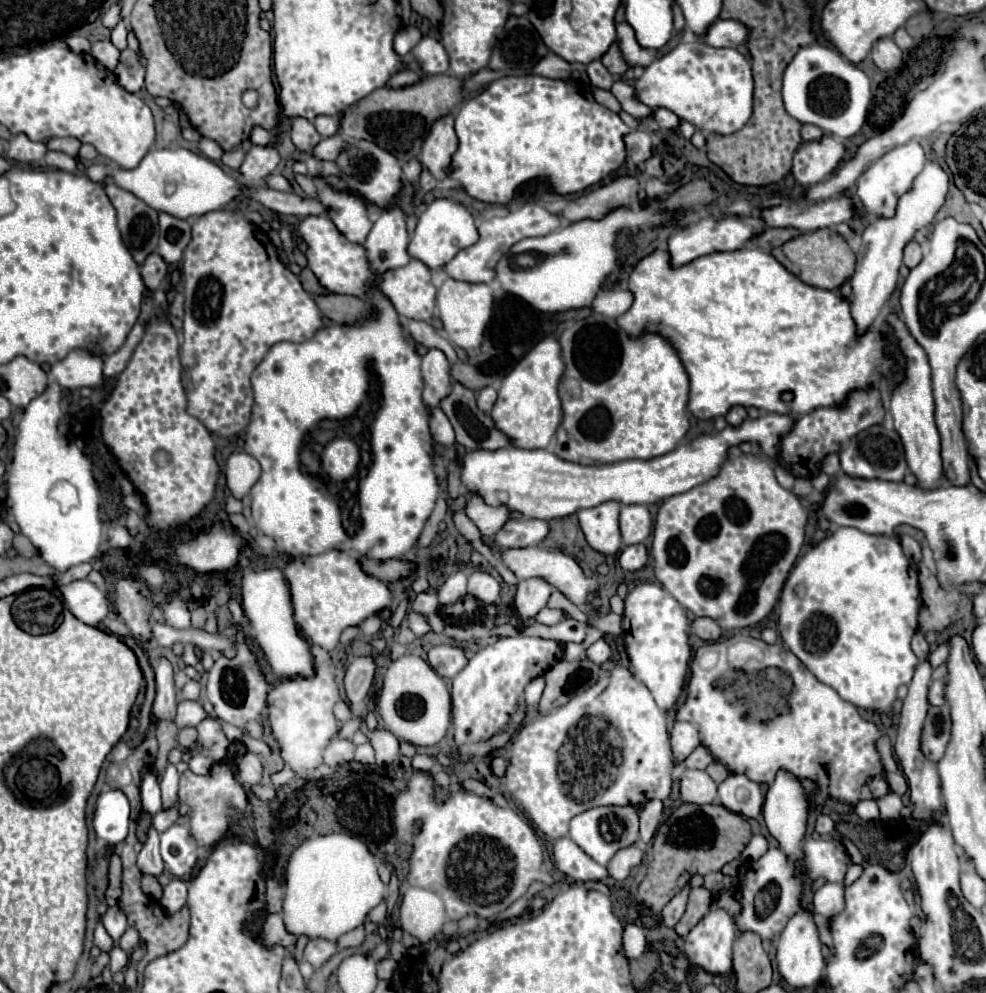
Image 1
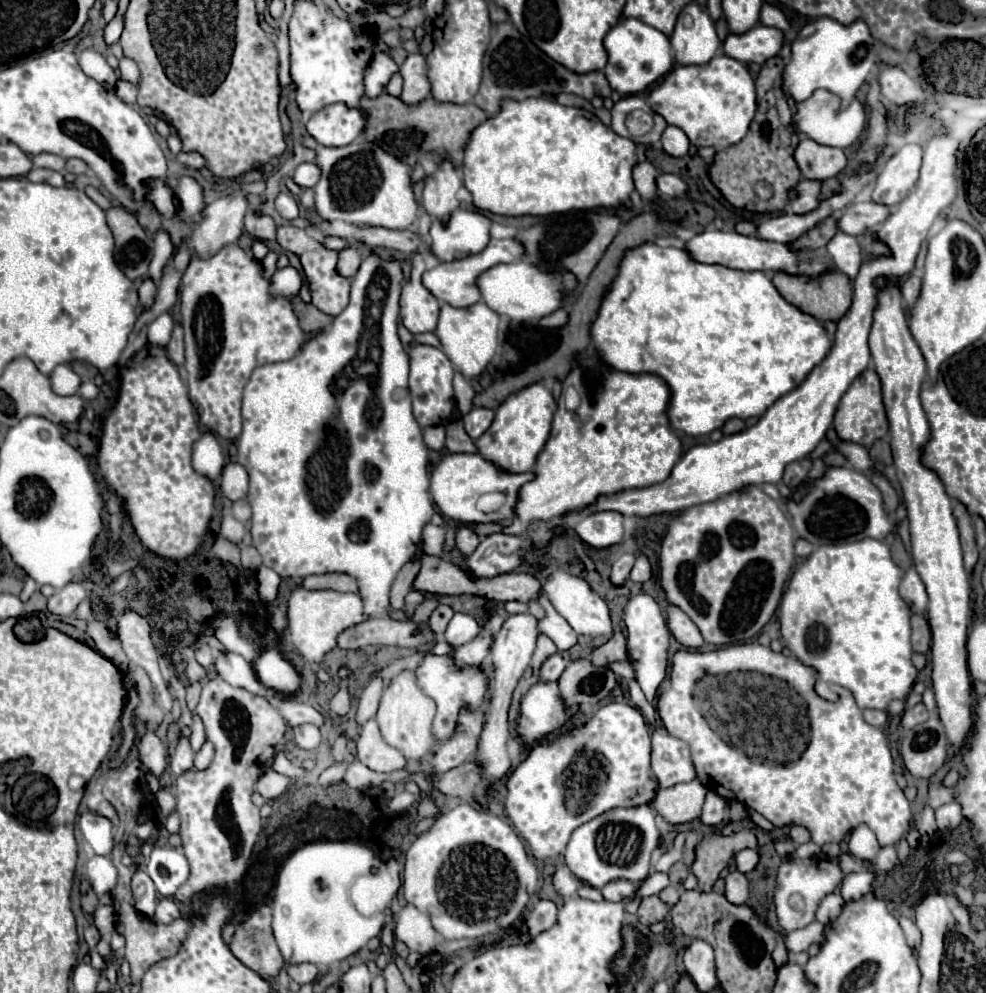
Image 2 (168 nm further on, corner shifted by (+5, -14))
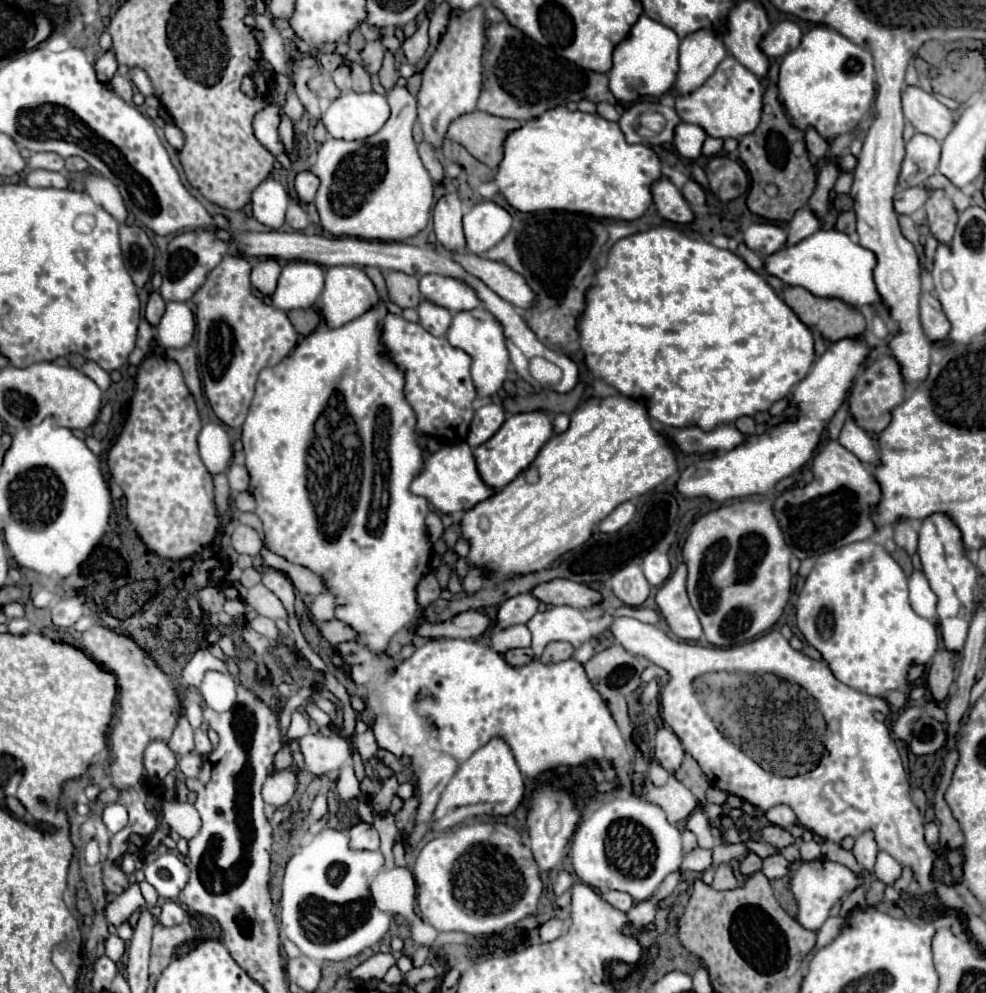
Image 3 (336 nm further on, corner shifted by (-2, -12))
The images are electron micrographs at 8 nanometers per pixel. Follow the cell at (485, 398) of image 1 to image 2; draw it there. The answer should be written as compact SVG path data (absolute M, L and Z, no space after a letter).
M472 408L464 416L464 428L472 438L478 438L484 430L488 430L488 426L492 424L492 418L494 418L494 410L490 410L490 408Z

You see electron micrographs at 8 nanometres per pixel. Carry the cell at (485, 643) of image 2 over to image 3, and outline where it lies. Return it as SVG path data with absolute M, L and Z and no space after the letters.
M531 592L513 596L501 604L499 614L497 614L497 628L527 624L537 614L537 608L539 608L539 600Z

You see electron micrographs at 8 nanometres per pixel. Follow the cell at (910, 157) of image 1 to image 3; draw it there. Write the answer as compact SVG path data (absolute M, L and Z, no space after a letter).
M913 134L905 150L907 154L903 160L901 174L899 174L899 186L901 188L921 186L929 176L937 172L941 144L927 134Z

